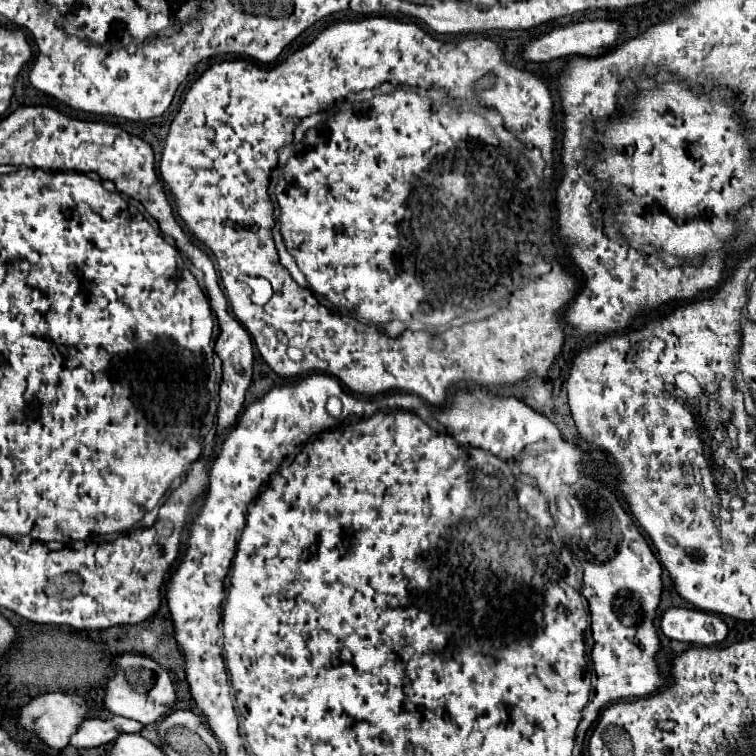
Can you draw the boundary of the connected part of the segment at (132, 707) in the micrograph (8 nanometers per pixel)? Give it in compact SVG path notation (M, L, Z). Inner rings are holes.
M120 654L112 660L114 676L108 680L104 690L104 708L116 716L136 720L140 724L154 724L164 718L176 700L174 686L168 672L148 656L142 654Z

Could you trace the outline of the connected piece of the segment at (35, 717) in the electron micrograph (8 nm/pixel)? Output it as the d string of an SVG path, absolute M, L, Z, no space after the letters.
M50 692L50 694L42 694L42 696L30 700L26 706L22 706L22 710L16 714L16 726L34 734L46 746L62 750L68 746L70 734L74 734L78 724L86 718L86 712L88 712L88 704L82 696Z

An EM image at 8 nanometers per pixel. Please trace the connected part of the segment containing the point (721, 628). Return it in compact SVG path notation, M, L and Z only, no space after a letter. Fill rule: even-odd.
M668 608L660 628L670 640L698 646L718 646L728 636L728 626L718 615L690 608Z

